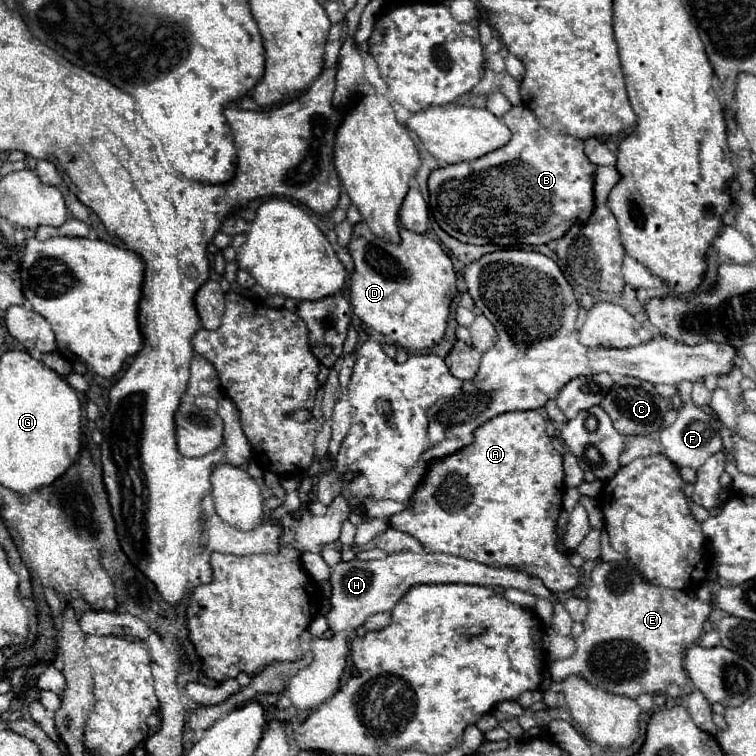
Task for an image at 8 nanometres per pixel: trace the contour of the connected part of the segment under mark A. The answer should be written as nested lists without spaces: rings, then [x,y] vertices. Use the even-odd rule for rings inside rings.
[[[533,409],[509,411],[485,421],[475,431],[471,445],[441,459],[433,459],[427,467],[427,475],[409,499],[409,507],[389,517],[389,525],[419,539],[425,551],[461,555],[485,565],[493,565],[493,557],[497,555],[499,565],[521,567],[529,575],[539,577],[547,589],[561,593],[576,588],[579,581],[579,571],[571,565],[568,556],[557,549],[559,537],[555,527],[563,509],[563,493],[563,459],[545,431],[545,419]],[[495,535],[499,535],[499,543],[495,543]]]

